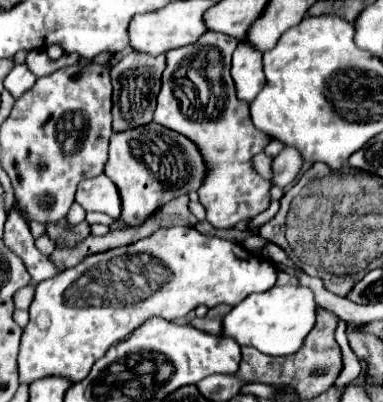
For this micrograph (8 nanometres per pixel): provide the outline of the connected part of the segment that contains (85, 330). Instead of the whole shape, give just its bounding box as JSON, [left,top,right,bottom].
[19,226,277,384]

